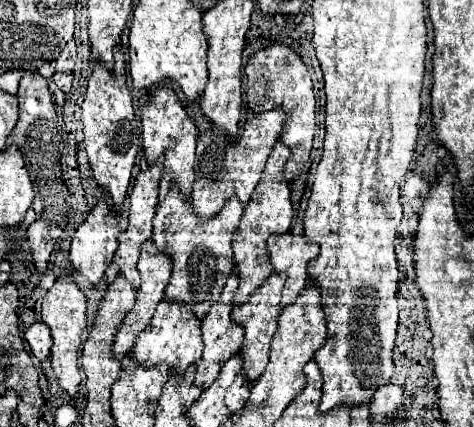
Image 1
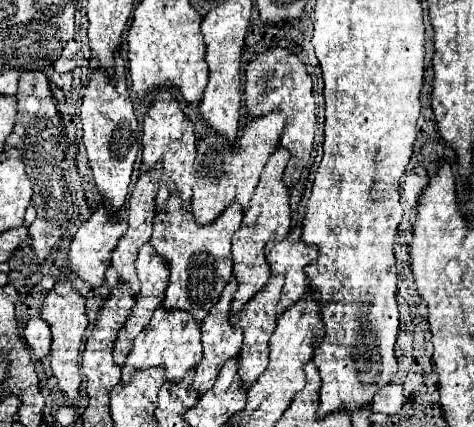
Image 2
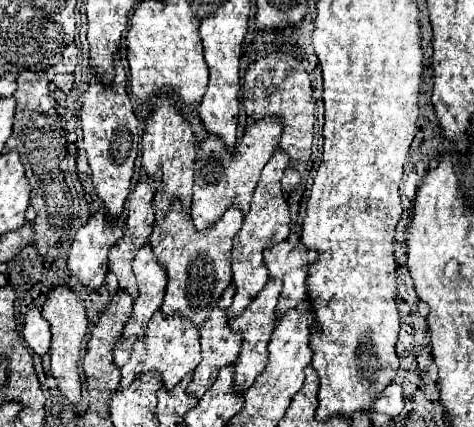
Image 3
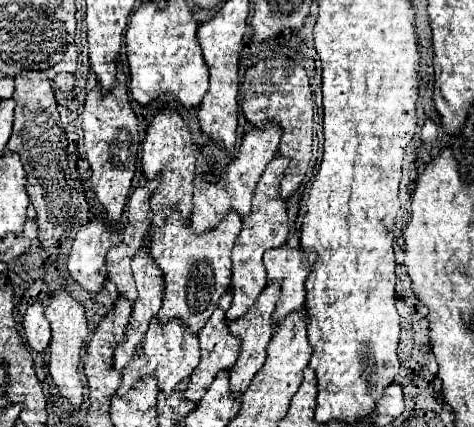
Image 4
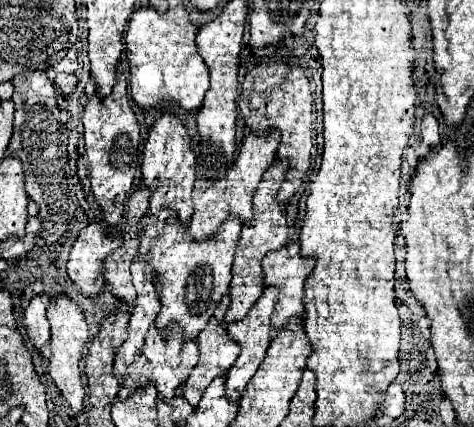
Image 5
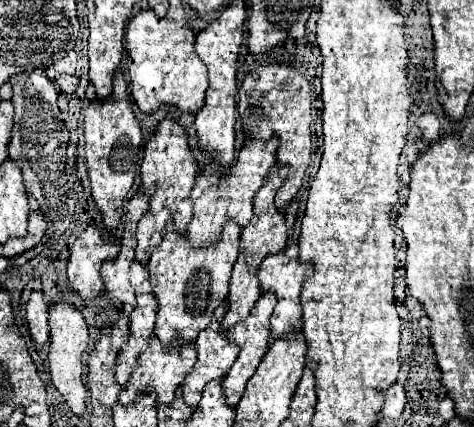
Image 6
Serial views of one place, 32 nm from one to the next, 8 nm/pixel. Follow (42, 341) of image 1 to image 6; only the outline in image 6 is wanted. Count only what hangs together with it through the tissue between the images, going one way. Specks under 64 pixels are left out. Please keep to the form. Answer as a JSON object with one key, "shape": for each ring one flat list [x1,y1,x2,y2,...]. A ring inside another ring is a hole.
{"shape":[[32,292,26,306,26,322,32,338,44,344,48,340,48,302,44,300,44,292]]}

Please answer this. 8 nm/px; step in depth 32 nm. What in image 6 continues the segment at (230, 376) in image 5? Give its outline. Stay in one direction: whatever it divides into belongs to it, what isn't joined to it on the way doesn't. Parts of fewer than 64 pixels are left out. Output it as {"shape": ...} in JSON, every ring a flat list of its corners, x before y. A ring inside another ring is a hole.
{"shape":[[264,292,260,296,260,300,254,304,250,316,244,320,244,322,238,322,236,326,232,326,228,332,226,332,226,338,228,342,236,344,240,348,240,354,236,358,236,362,232,364,230,372,226,374,226,378,222,380,222,390,224,390,224,396,226,396,226,404,230,406,236,406,244,388,246,388,246,382,252,378,252,374,256,372,262,356,266,354,268,350,268,340,270,340,270,316,272,316,272,310,276,306,276,296,272,292]]}

